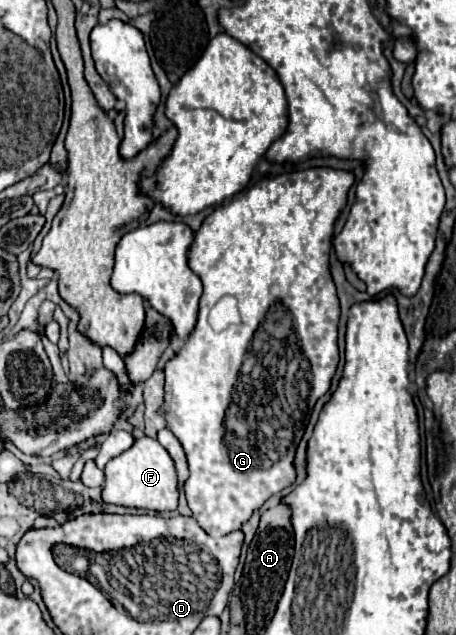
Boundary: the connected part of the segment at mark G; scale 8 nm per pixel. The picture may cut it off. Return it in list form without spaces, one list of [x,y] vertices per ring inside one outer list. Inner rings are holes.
[[[310,168],[310,170],[302,170],[302,172],[276,176],[276,178],[270,178],[270,180],[260,180],[258,184],[254,184],[246,192],[246,196],[234,198],[228,204],[224,204],[222,208],[216,208],[212,214],[208,214],[206,220],[202,222],[200,230],[194,234],[194,242],[188,248],[188,266],[202,280],[204,292],[202,292],[202,298],[200,298],[200,316],[198,316],[198,324],[196,324],[194,332],[188,336],[188,340],[184,342],[182,350],[178,352],[178,356],[174,356],[174,360],[170,360],[166,364],[166,368],[164,368],[164,374],[166,374],[164,414],[166,414],[168,428],[180,440],[180,444],[184,446],[184,452],[188,456],[190,476],[184,482],[184,492],[186,492],[188,506],[192,510],[192,516],[200,524],[200,528],[206,534],[210,534],[210,536],[224,536],[228,532],[242,530],[242,526],[250,520],[250,516],[256,510],[260,510],[262,504],[272,494],[278,494],[280,490],[292,486],[294,480],[296,480],[294,456],[296,456],[298,442],[304,436],[304,430],[306,430],[306,424],[308,424],[308,418],[310,418],[310,412],[312,412],[314,404],[318,402],[318,398],[322,398],[330,390],[332,376],[336,374],[336,368],[338,368],[338,362],[340,362],[340,350],[338,350],[338,342],[336,342],[338,340],[340,306],[338,306],[338,296],[336,296],[334,282],[330,278],[328,262],[330,262],[330,244],[332,244],[334,222],[336,222],[340,210],[346,204],[346,194],[348,194],[352,184],[354,184],[354,176],[350,172],[332,170],[332,168]],[[226,294],[232,294],[232,296],[238,298],[240,314],[242,314],[242,326],[238,328],[238,332],[222,332],[220,334],[220,332],[214,332],[210,328],[208,312]]]

